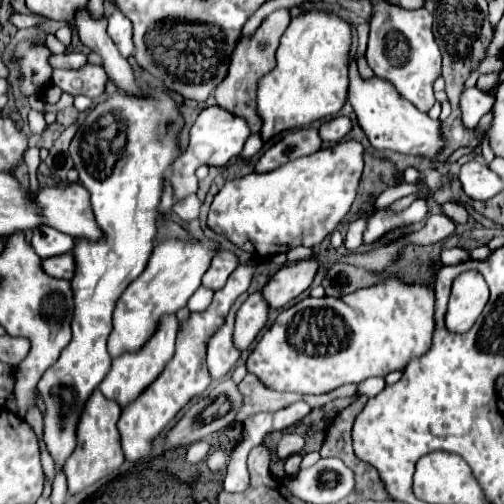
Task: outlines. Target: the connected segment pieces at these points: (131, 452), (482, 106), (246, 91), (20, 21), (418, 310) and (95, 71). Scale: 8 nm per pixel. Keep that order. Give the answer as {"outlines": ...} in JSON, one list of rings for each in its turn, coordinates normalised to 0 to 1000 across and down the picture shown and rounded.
{"outlines":[[[[476,526],[452,550],[448,569],[440,569],[425,581],[425,593],[421,593],[413,613],[405,613],[397,621],[377,621],[377,629],[369,637],[361,637],[361,645],[353,653],[353,669],[349,669],[345,708],[329,720],[325,736],[310,748],[310,756],[302,764],[294,764],[278,788],[270,788],[262,800],[254,800],[242,812],[242,823],[234,831],[234,859],[242,867],[246,903],[258,919],[270,919],[278,911],[294,911],[302,899],[298,895],[302,871],[325,855],[325,847],[345,831],[345,823],[381,788],[405,780],[409,768],[417,764],[421,752],[417,752],[417,740],[409,728],[409,681],[417,677],[421,661],[444,641],[444,629],[448,629],[452,613],[460,609],[460,601],[472,593],[472,585],[480,585],[492,573],[504,538],[508,538],[508,526]]],[[[933,173],[917,185],[913,212],[917,212],[917,240],[929,256],[940,256],[948,240],[976,216],[982,204],[982,185],[960,185],[948,173]]],[[[548,18],[544,26],[536,26],[520,50],[508,58],[508,65],[500,73],[476,77],[456,109],[456,133],[448,153],[440,157],[440,165],[433,169],[433,177],[425,181],[425,192],[433,200],[433,208],[440,208],[444,216],[456,216],[456,224],[472,224],[472,232],[488,232],[488,244],[496,248],[500,264],[512,264],[520,252],[520,236],[512,228],[512,212],[508,212],[508,177],[512,177],[512,161],[536,145],[548,129],[548,97],[556,89],[556,73],[567,62],[575,46],[575,22],[571,18]]],[[[24,26],[20,42],[24,42],[24,46],[28,46],[36,58],[44,58],[44,54],[75,54],[75,50],[91,46],[91,38],[87,38],[87,34],[75,34],[75,30],[67,30],[67,26],[60,26],[60,30]]],[[[770,554],[758,565],[742,565],[742,569],[726,569],[714,577],[702,577],[694,585],[683,589],[639,589],[639,593],[623,593],[623,589],[607,589],[603,597],[579,605],[575,613],[560,617],[548,637],[540,641],[540,649],[520,665],[520,673],[508,681],[508,688],[500,692],[500,700],[488,712],[488,736],[508,744],[512,756],[520,756],[520,764],[528,764],[532,772],[544,776],[579,776],[579,780],[595,780],[595,784],[631,784],[631,780],[651,780],[663,776],[675,764],[687,760],[718,760],[730,748],[762,748],[774,736],[798,732],[798,724],[806,724],[806,716],[833,708],[837,700],[845,700],[845,692],[853,688],[853,669],[861,657],[861,573],[857,565],[802,565],[794,558]]],[[[171,125],[159,137],[143,137],[143,141],[111,137],[103,145],[103,165],[131,185],[171,188],[179,196],[190,196],[206,181],[210,141],[202,129],[187,129],[187,125]]]]}

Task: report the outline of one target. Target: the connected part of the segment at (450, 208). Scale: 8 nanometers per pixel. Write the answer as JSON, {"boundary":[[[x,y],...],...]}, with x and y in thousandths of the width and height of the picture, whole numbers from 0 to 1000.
{"boundary":[[[885,403],[885,407],[877,407],[877,419],[901,442],[925,442],[929,438],[929,419],[917,407],[909,407],[909,403]]]}

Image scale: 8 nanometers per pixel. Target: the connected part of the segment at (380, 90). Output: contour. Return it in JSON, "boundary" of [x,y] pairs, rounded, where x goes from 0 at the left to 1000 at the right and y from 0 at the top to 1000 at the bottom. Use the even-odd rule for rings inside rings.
{"boundary":[[[706,121],[694,125],[694,177],[690,177],[690,196],[702,212],[702,224],[710,232],[710,244],[734,284],[746,296],[774,296],[806,308],[829,308],[829,312],[849,312],[865,315],[877,296],[885,292],[885,276],[877,268],[877,244],[853,236],[845,224],[821,216],[813,200],[798,200],[790,185],[782,185],[778,169],[766,169],[766,161],[742,153],[722,161],[710,145]]]}

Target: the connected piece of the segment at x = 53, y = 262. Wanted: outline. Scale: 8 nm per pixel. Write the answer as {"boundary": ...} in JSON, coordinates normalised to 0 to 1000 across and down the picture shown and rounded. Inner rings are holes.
{"boundary":[[[139,502],[111,506],[111,510],[91,510],[91,514],[83,514],[83,534],[99,550],[135,554],[139,546],[147,546],[147,514],[143,514]]]}

